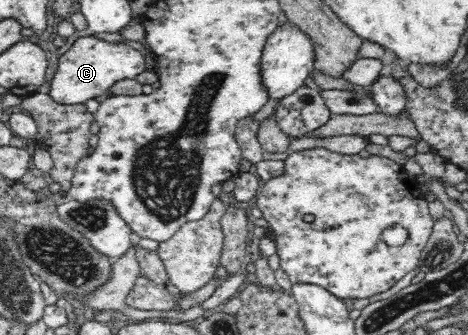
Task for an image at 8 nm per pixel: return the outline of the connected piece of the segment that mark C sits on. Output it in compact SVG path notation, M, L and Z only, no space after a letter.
M79 34L60 51L58 69L49 95L63 105L85 104L107 93L118 81L136 80L137 75L143 72L146 72L144 53L127 42L106 41L93 35Z

